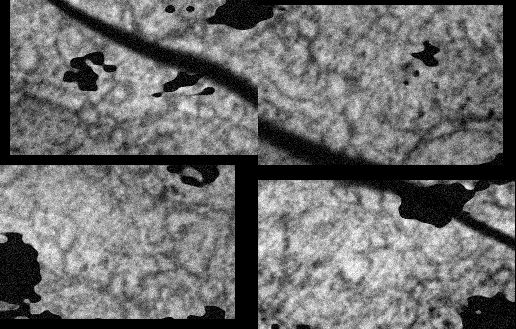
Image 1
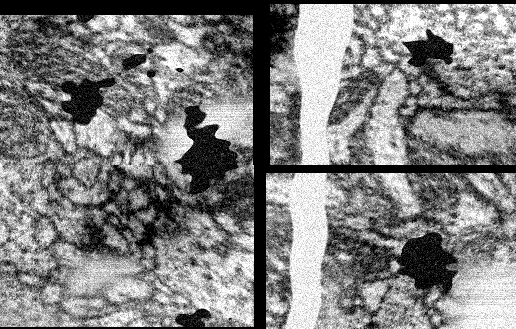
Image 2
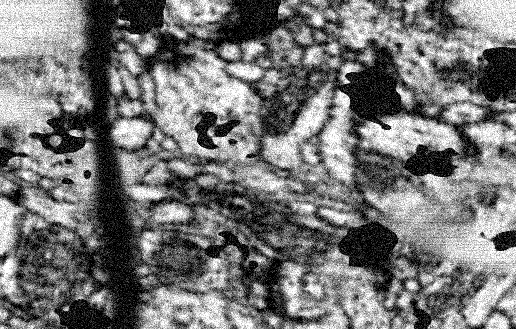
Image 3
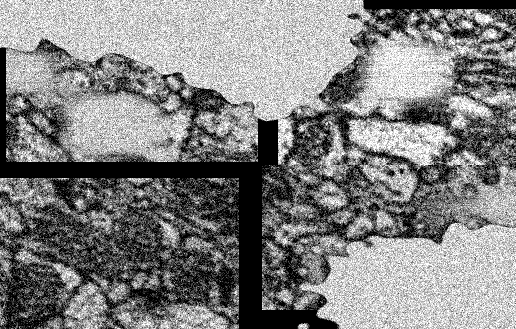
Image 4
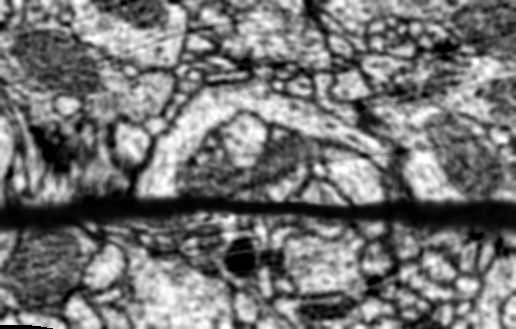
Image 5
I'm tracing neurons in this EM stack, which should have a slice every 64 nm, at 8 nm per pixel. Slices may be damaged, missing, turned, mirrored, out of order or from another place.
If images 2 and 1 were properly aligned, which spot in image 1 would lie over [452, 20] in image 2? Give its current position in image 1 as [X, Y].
[392, 32]

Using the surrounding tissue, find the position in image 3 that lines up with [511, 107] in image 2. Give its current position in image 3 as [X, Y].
[483, 122]

